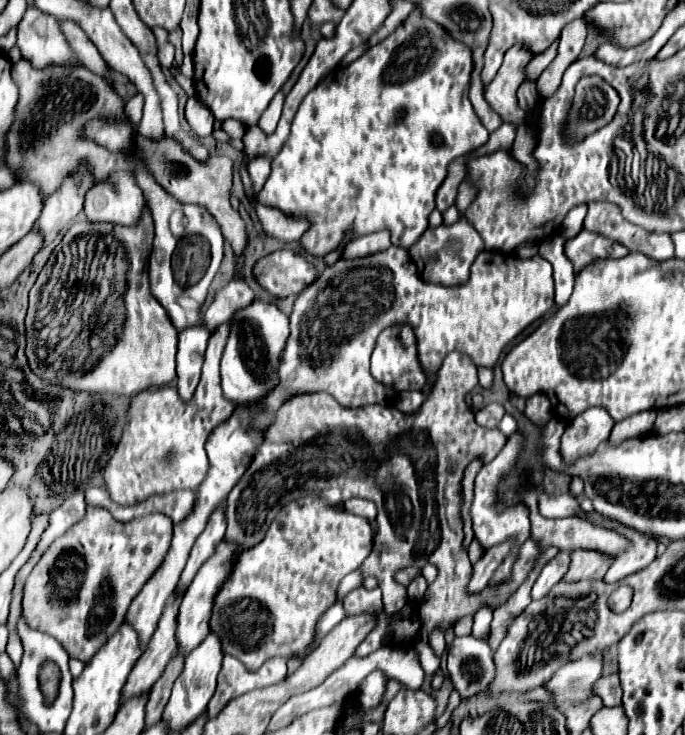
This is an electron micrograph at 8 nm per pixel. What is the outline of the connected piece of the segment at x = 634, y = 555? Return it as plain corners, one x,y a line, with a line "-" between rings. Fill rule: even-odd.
590,521
592,525
599,525
604,529
610,529
630,541
630,545
616,555
612,567
608,569
604,583
616,583
624,579
626,575
632,575
644,567
648,567
656,559
656,537
650,533
642,533
638,529
632,529
628,525
620,523
604,523
604,521

